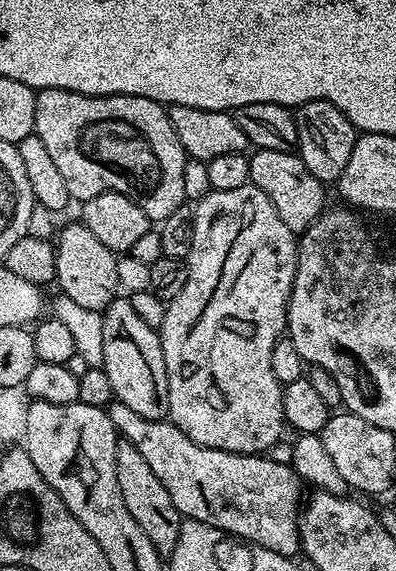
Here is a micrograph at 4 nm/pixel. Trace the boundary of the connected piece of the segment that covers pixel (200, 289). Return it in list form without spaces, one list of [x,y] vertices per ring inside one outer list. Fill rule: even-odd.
[[[255,186],[223,189],[222,191],[210,190],[208,195],[196,200],[193,212],[193,240],[191,241],[191,253],[187,260],[189,269],[187,285],[183,285],[179,297],[166,303],[163,325],[159,329],[159,334],[163,361],[167,365],[168,418],[183,434],[191,437],[191,441],[195,441],[198,447],[210,447],[240,455],[260,455],[269,452],[286,434],[287,424],[281,396],[283,384],[275,377],[275,373],[271,373],[271,349],[275,349],[275,345],[287,331],[285,318],[297,272],[297,241],[298,236],[291,229],[287,229],[287,225],[283,225],[283,220],[279,218],[279,213],[275,213],[275,205],[271,205],[267,193],[263,193]]]

